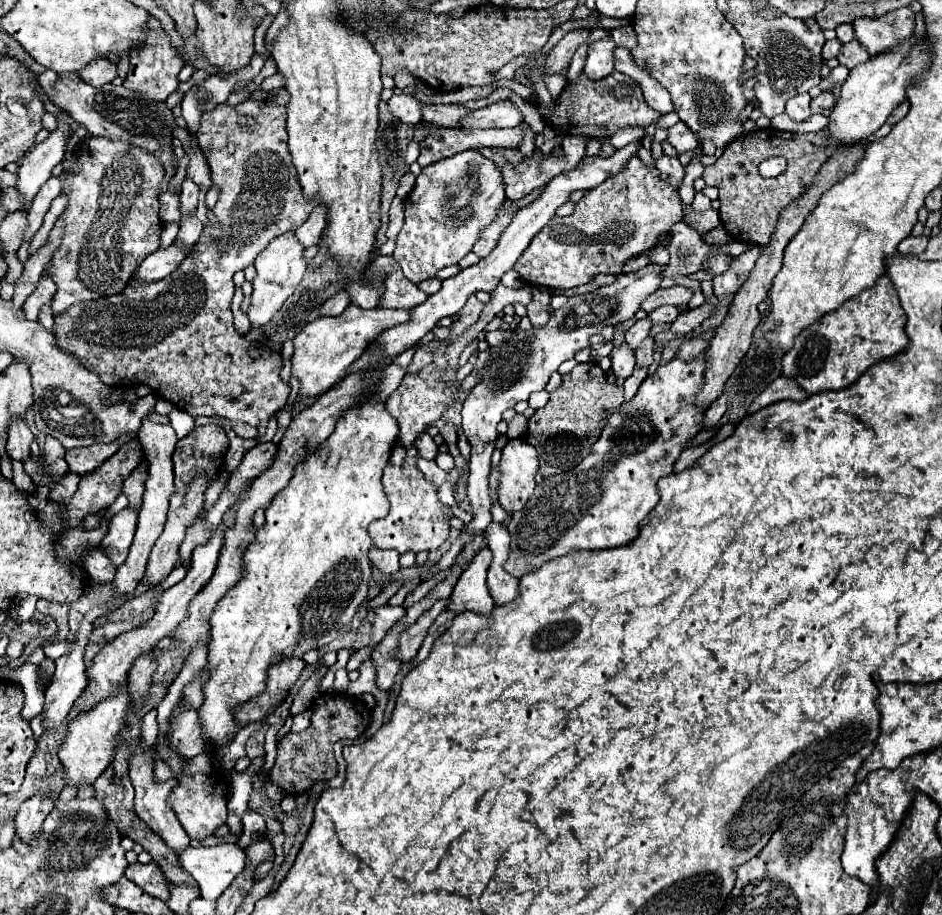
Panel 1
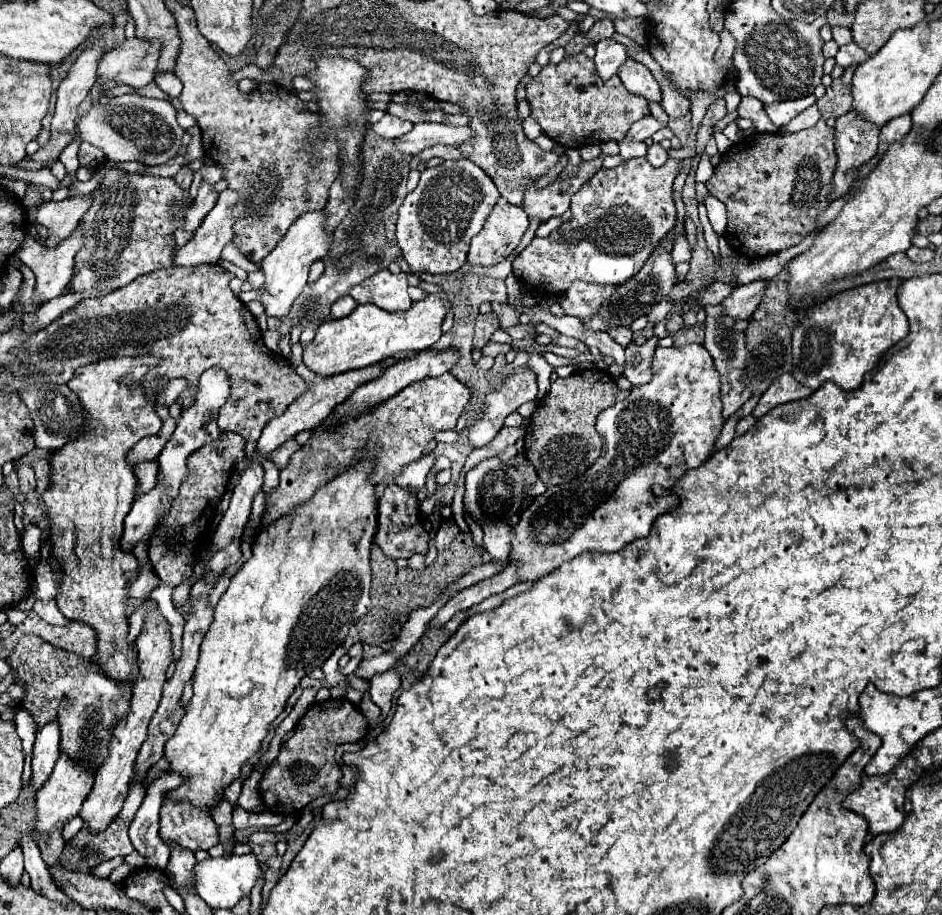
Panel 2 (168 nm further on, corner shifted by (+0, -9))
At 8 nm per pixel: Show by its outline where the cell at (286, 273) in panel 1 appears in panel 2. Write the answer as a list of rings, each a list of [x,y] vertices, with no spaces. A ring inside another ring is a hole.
[[[306,212],[302,214],[284,234],[284,238],[276,244],[276,248],[262,260],[262,270],[266,274],[266,284],[260,300],[266,306],[268,316],[286,316],[292,302],[298,298],[308,280],[308,270],[312,262],[324,260],[332,246],[332,232],[326,230],[326,212]]]

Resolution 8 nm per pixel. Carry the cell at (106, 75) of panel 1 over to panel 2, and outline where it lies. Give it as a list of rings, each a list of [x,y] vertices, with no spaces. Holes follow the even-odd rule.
[[[126,38],[118,48],[108,50],[98,64],[98,84],[120,82],[144,88],[154,80],[160,58],[160,40]]]

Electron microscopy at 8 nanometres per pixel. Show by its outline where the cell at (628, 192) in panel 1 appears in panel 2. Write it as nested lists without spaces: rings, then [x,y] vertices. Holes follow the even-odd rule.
[[[632,158],[620,166],[598,170],[572,196],[572,220],[556,228],[548,238],[534,238],[512,262],[512,272],[534,294],[562,294],[574,280],[592,284],[624,284],[638,274],[658,242],[672,232],[676,224],[676,208],[672,200],[672,182],[680,170],[678,160],[666,160],[664,166],[654,168],[646,158]]]

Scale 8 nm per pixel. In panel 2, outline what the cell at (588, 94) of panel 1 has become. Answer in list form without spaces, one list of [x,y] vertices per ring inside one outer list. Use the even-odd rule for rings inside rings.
[[[582,52],[566,56],[560,64],[544,66],[542,72],[526,84],[526,92],[536,122],[556,144],[566,148],[582,148],[608,140],[618,142],[636,120],[650,114],[644,96],[628,92],[618,76],[602,80],[594,60]]]

